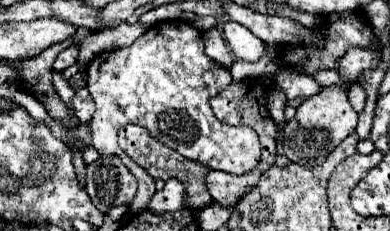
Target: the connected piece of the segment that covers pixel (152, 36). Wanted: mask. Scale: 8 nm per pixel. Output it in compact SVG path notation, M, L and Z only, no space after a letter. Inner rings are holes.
M179 20L159 24L171 24L171 38L163 38L159 30L151 28L131 46L101 52L87 66L87 90L97 106L91 120L93 148L101 156L123 158L127 170L137 178L139 190L131 206L133 214L147 208L151 196L155 194L155 180L119 148L117 132L125 124L147 128L155 140L179 150L185 158L195 160L211 170L247 174L257 166L261 156L261 144L255 130L235 128L219 122L209 106L209 98L227 88L231 74L205 54L201 32Z

